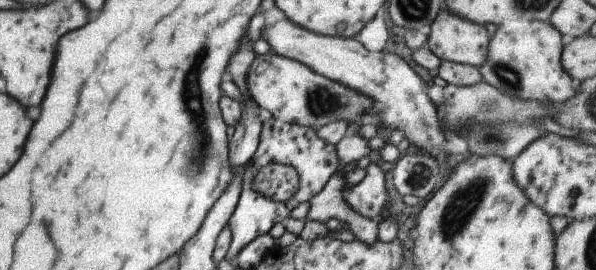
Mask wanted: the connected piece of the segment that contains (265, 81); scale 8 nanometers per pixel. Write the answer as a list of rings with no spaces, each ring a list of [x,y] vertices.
[[[269,50],[265,55],[256,55],[246,74],[246,84],[252,100],[263,109],[265,115],[297,125],[320,128],[331,122],[348,122],[348,126],[374,106],[374,100],[356,92],[340,82],[334,82],[308,66],[292,58],[278,56]]]

